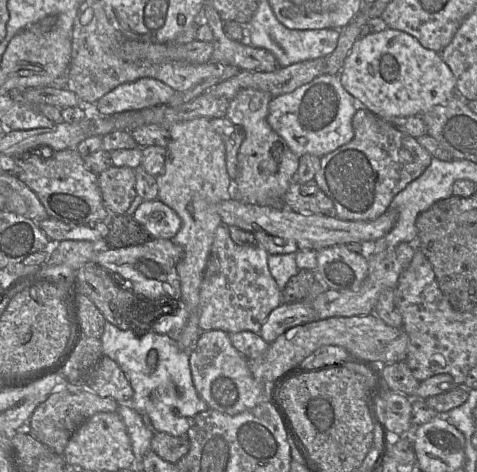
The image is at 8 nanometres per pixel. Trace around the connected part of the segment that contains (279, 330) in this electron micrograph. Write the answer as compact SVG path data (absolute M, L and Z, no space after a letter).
M316 279L309 294L303 300L291 304L281 303L272 310L262 325L259 335L270 344L290 328L316 321L312 302L317 295L328 289L330 288L323 280L319 282Z

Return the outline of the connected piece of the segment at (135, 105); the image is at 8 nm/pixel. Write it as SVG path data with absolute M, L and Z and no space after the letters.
M144 77L132 82L122 83L98 99L93 107L97 114L114 114L129 110L139 110L156 105L167 104L176 91L155 78Z

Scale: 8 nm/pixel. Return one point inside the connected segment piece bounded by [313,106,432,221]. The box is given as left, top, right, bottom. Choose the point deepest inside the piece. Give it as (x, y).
(361, 178)

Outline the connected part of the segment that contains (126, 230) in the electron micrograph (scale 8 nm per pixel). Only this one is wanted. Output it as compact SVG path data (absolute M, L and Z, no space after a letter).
M126 213L110 215L103 222L108 227L105 240L110 249L140 245L150 239L150 235L133 215Z

